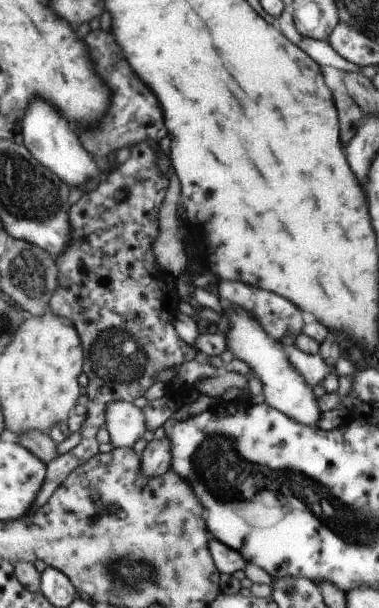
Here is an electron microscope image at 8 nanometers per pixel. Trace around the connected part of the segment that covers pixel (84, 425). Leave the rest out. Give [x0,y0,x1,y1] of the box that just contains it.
[26,140,196,515]

